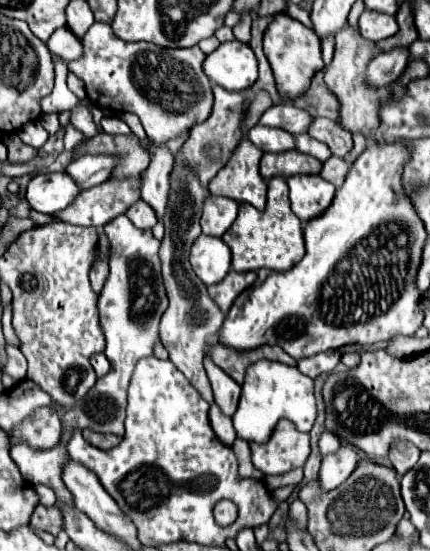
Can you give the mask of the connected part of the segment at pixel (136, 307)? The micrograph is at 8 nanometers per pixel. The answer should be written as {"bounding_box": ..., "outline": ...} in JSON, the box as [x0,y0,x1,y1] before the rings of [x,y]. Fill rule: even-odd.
{"bounding_box":[56,215,168,437],"outline":[[[120,215],[120,219],[112,219],[112,223],[104,227],[104,233],[110,241],[110,275],[98,297],[98,311],[100,325],[106,335],[104,355],[112,367],[108,375],[96,381],[76,411],[56,413],[64,431],[66,427],[90,427],[92,431],[122,437],[126,419],[126,391],[140,357],[150,357],[154,353],[154,345],[160,343],[158,323],[168,309],[168,297],[160,273],[160,241],[152,237],[152,231],[140,231],[130,223],[130,219],[126,219],[126,215]]]}

